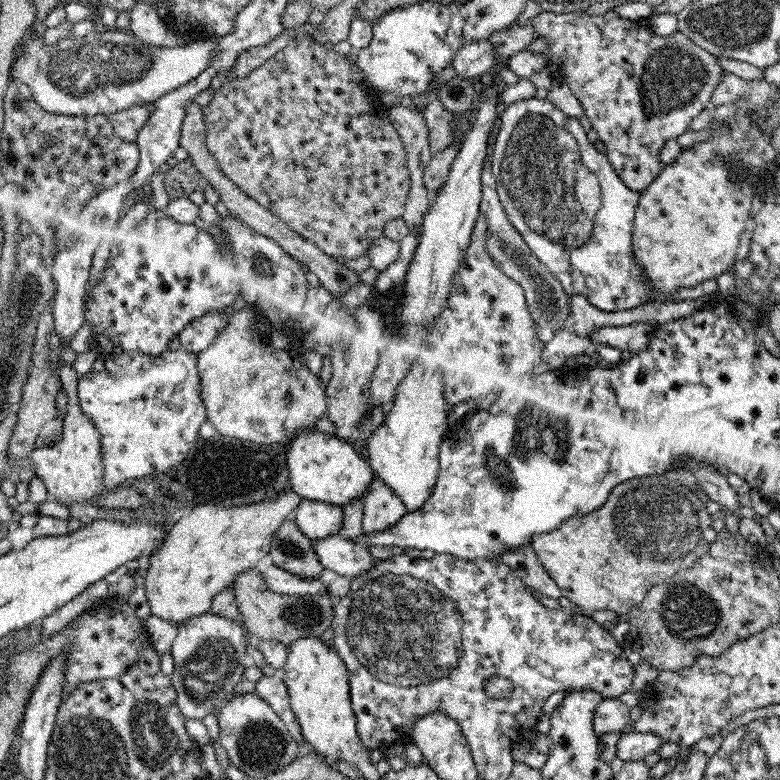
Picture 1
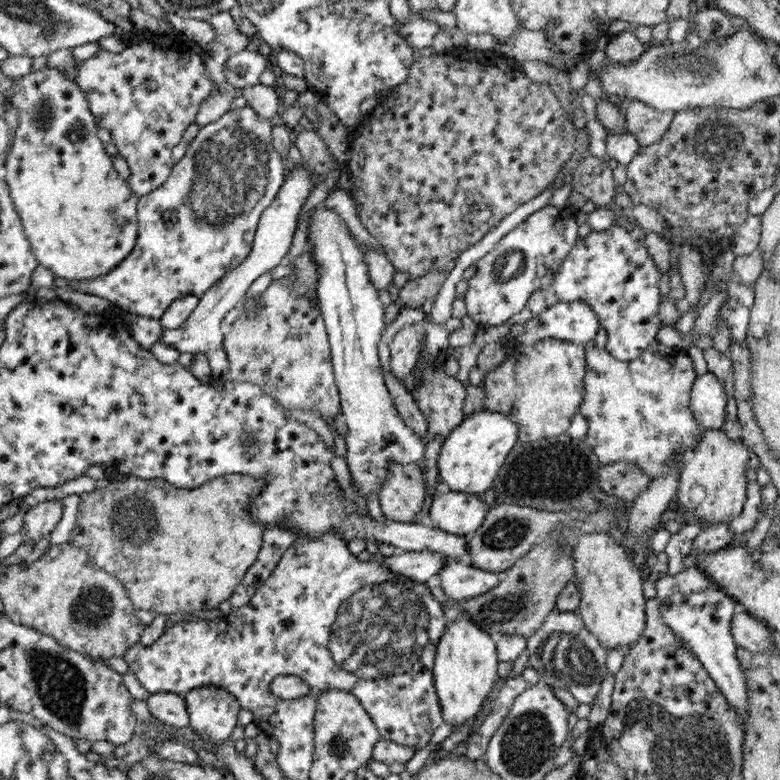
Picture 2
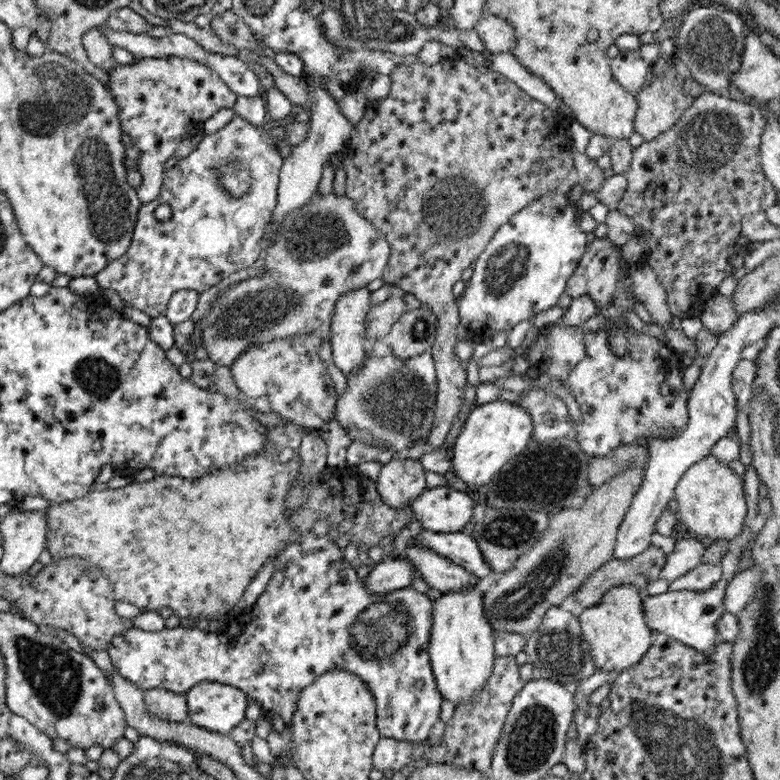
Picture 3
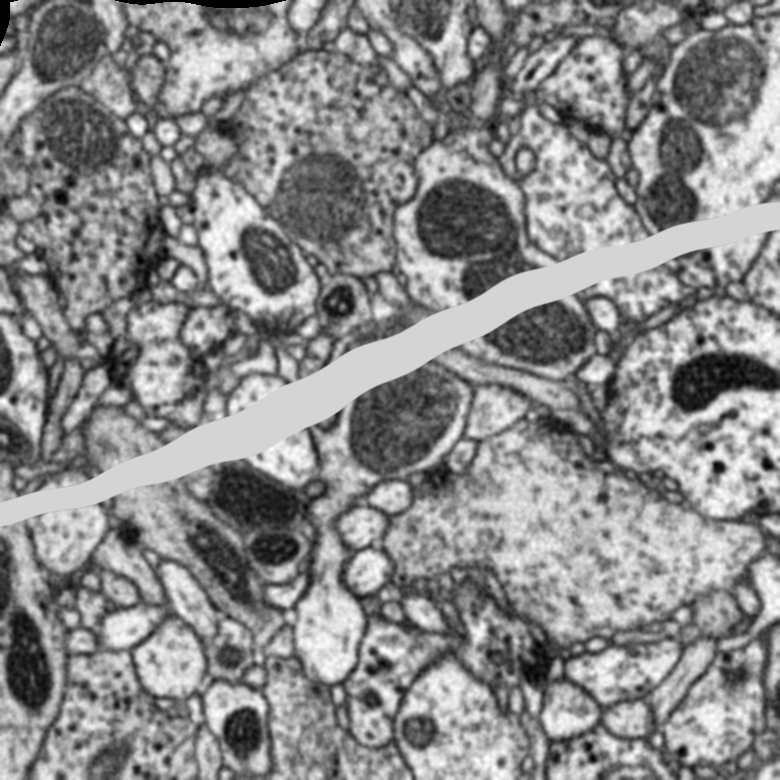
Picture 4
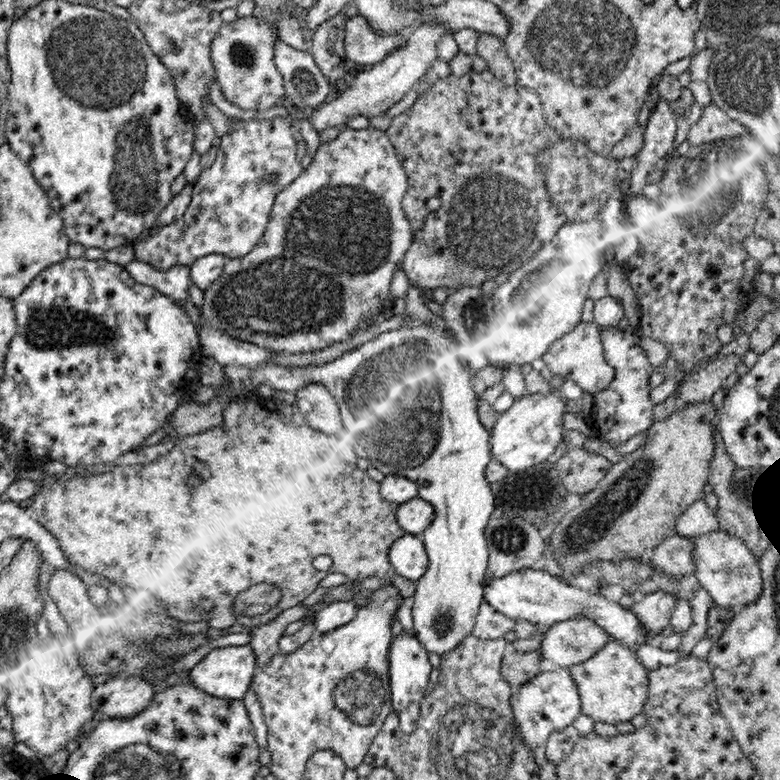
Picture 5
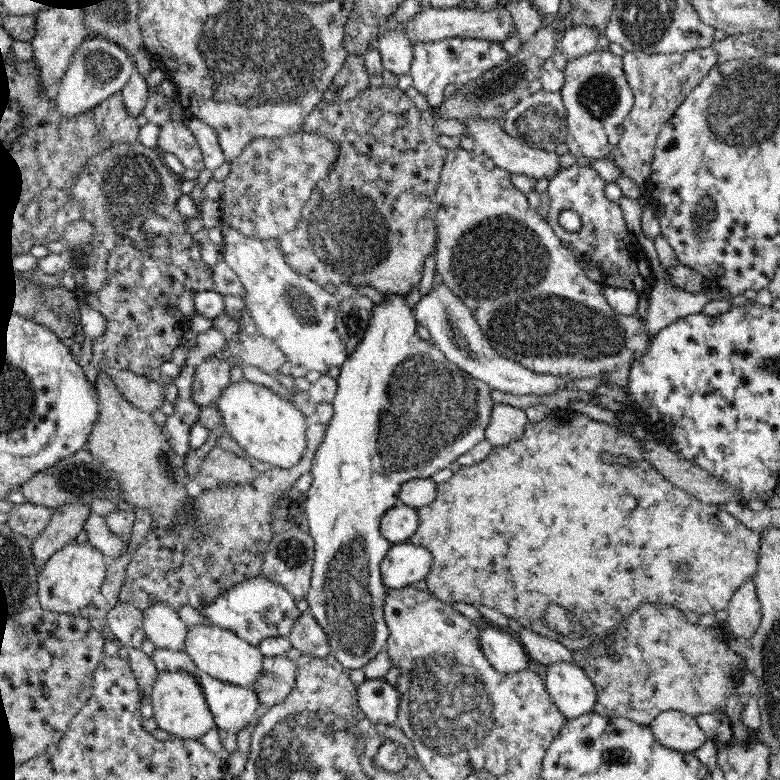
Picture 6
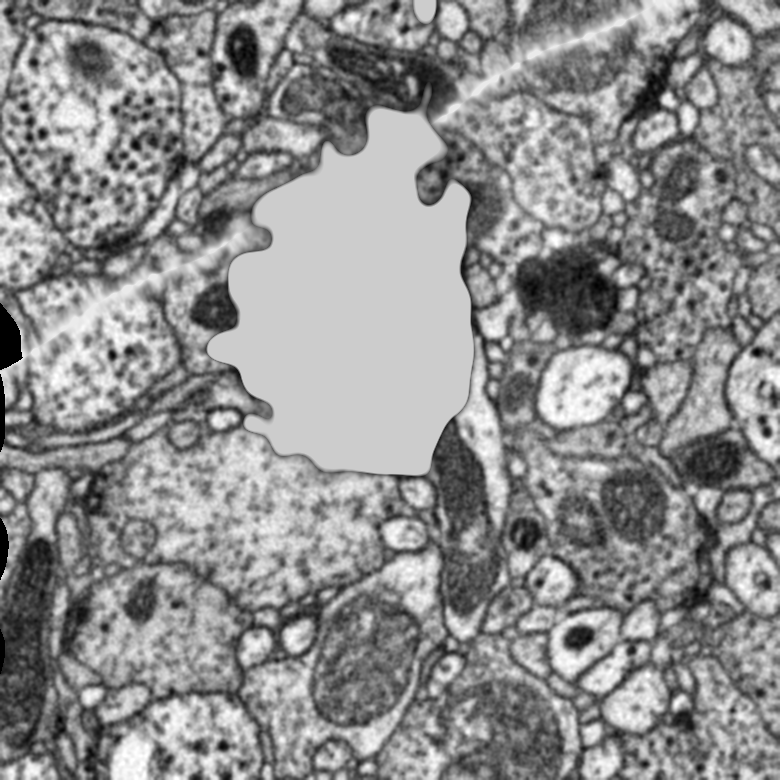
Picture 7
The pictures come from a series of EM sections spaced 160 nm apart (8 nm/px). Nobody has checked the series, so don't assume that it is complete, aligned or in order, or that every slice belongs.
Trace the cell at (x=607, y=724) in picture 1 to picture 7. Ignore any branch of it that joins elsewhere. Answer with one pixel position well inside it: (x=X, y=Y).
(x=120, y=704)

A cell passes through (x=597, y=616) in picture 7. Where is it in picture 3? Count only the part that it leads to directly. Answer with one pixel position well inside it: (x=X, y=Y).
(x=711, y=407)

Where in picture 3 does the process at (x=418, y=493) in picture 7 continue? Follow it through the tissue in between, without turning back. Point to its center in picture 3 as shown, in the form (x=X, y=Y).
(x=442, y=508)

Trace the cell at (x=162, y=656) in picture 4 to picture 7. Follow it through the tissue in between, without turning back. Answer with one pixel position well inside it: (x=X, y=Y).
(x=638, y=702)

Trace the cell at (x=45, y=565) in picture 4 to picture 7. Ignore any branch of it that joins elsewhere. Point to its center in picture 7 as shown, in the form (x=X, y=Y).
(x=752, y=575)

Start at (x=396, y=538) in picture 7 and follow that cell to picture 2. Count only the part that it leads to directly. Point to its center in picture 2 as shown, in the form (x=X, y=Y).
(x=459, y=582)

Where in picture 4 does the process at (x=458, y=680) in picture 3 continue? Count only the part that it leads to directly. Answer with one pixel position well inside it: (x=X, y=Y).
(x=404, y=417)

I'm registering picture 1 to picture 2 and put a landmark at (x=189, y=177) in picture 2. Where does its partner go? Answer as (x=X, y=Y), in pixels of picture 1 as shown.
(x=585, y=175)

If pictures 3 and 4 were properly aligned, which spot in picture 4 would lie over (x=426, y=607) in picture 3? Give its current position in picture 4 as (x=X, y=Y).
(x=358, y=620)

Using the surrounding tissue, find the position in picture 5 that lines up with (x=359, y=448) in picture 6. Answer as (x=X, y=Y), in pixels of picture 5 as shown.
(x=450, y=442)

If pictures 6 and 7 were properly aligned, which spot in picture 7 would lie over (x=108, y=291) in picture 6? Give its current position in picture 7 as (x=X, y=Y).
(x=720, y=271)

